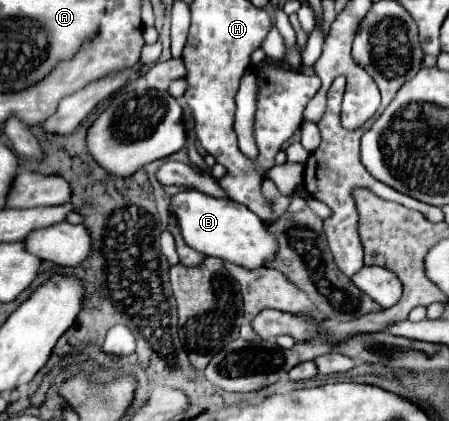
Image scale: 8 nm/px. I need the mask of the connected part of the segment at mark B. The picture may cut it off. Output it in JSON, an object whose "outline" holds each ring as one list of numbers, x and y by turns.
{"outline":[[195,189,171,197,171,211,177,215,181,235,189,247,219,259,227,259,245,269,265,267,277,257,277,239,269,227,245,205,231,199,217,199]]}

